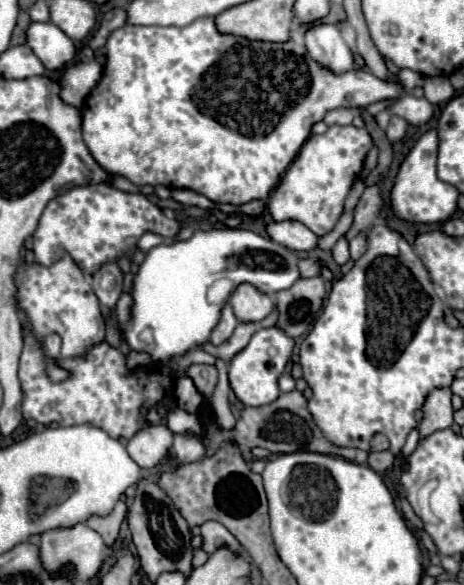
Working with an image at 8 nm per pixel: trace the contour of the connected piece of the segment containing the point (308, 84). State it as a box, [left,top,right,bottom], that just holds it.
[81,16,403,206]

